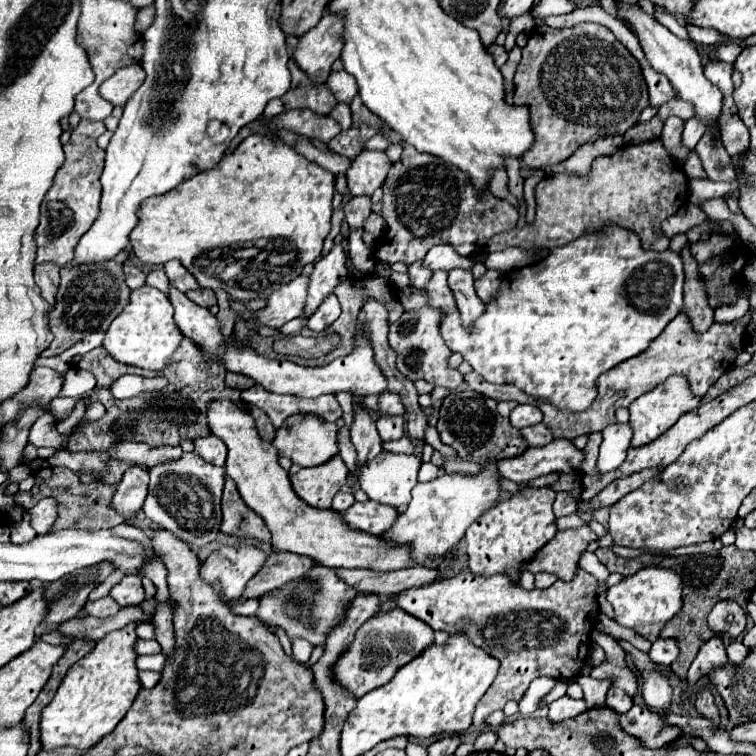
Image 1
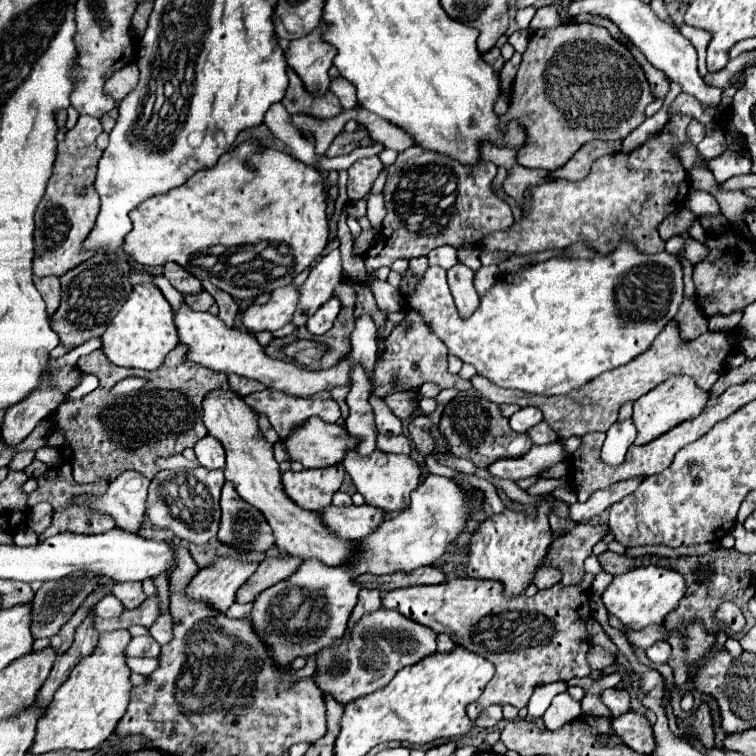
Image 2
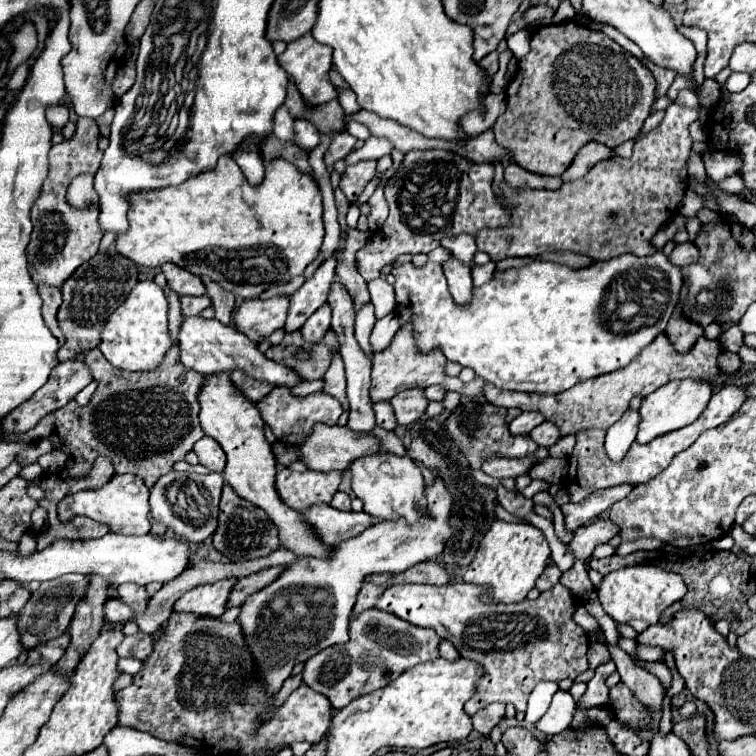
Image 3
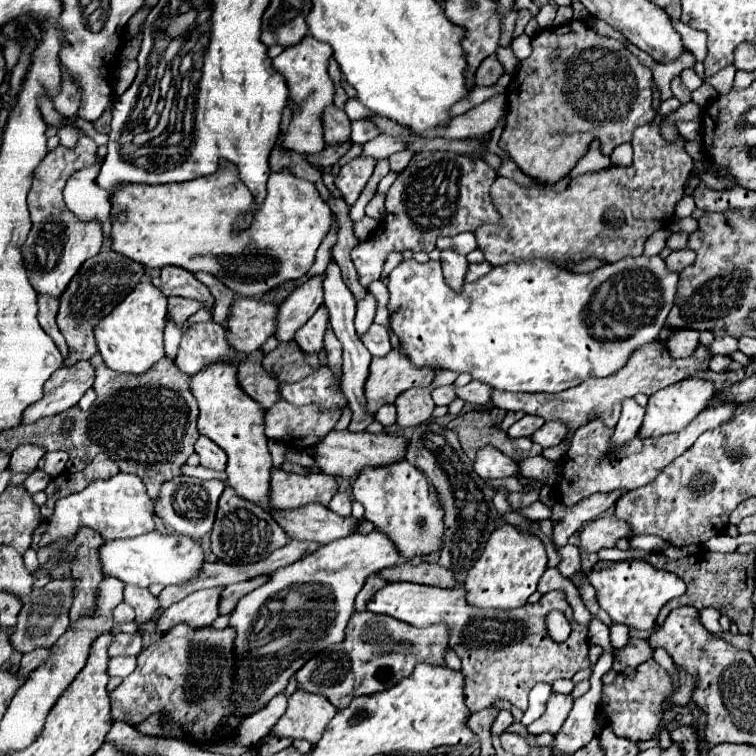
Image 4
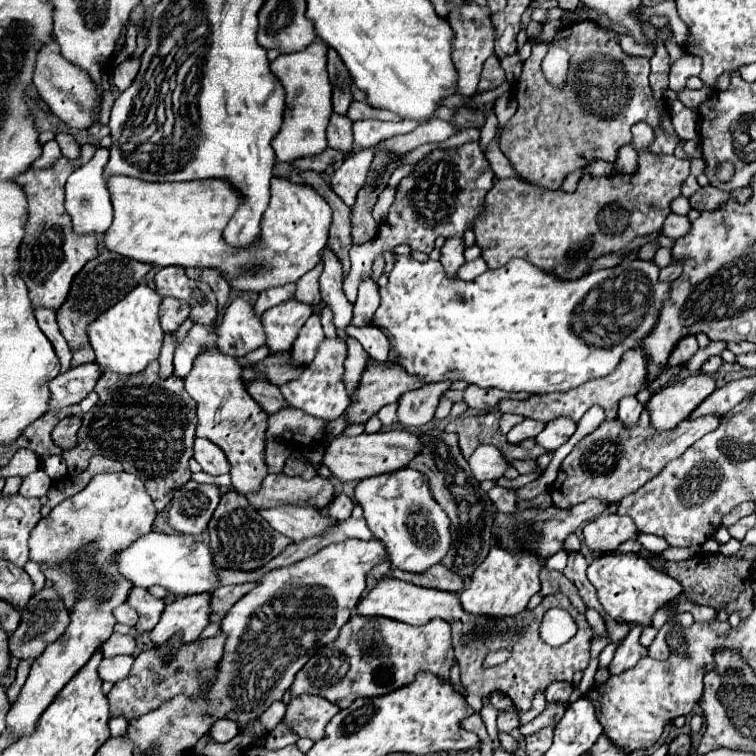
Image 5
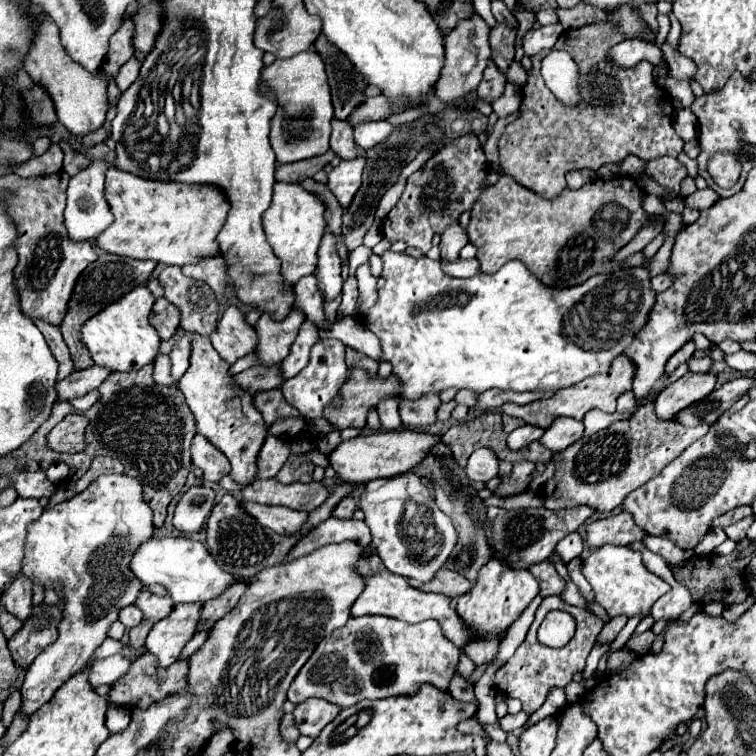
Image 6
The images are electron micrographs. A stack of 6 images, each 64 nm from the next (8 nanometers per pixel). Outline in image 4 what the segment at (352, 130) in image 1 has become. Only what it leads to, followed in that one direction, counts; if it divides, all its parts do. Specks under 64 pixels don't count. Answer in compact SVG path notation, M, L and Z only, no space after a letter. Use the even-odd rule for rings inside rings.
M348 140L348 142L344 142L344 144L334 144L334 146L326 146L324 148L324 152L320 152L320 154L314 154L314 156L310 156L310 162L312 164L318 164L318 166L322 166L322 168L328 168L328 166L334 166L348 150L350 150L350 146L352 146L352 142Z

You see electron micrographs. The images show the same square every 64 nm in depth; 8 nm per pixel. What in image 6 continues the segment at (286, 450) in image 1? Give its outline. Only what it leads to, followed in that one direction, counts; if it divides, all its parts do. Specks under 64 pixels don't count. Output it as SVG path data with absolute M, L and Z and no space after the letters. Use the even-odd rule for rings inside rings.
M382 430L368 436L356 436L352 440L342 440L328 456L330 466L336 470L336 476L342 482L350 484L366 484L374 478L390 478L396 474L404 474L418 466L422 458L436 444L436 436L422 434L414 430Z

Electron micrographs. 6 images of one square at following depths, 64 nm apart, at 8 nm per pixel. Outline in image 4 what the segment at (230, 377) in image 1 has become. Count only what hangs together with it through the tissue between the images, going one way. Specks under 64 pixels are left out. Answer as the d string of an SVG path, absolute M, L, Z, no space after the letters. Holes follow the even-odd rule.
M260 348L248 354L242 364L238 364L238 384L252 400L256 400L264 408L270 408L280 396L280 382L272 380L266 372L262 372L263 357L264 353Z

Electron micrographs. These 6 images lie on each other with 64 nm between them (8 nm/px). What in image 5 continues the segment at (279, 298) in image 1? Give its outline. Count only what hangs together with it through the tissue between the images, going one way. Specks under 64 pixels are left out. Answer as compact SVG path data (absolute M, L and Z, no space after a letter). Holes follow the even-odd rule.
M236 298L224 312L218 334L218 350L230 356L246 356L248 352L260 348L264 344L264 328L262 316L256 314L254 304Z

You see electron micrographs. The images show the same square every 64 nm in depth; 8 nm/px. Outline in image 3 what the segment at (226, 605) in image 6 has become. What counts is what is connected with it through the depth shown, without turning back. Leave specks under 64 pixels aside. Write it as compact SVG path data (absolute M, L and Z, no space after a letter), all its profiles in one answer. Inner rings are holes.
M264 568L264 572L256 572L252 576L244 576L240 580L240 584L236 584L236 588L232 588L230 600L228 600L228 608L230 606L242 606L248 596L252 596L254 592L258 592L258 590L266 588L268 584L272 584L280 576L282 570L284 568Z

